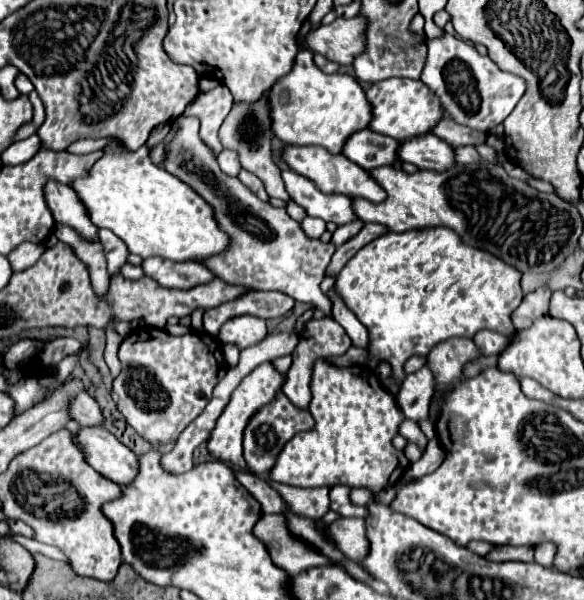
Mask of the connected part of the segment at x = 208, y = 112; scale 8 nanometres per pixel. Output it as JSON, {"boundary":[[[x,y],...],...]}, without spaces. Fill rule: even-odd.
{"boundary":[[[220,84],[214,90],[200,94],[184,112],[184,114],[192,114],[192,116],[200,118],[200,122],[202,122],[200,138],[202,138],[202,142],[206,142],[206,146],[210,146],[214,150],[216,156],[222,152],[222,144],[220,144],[216,132],[218,132],[224,116],[230,112],[230,106],[232,106],[232,94],[224,84]]]}

